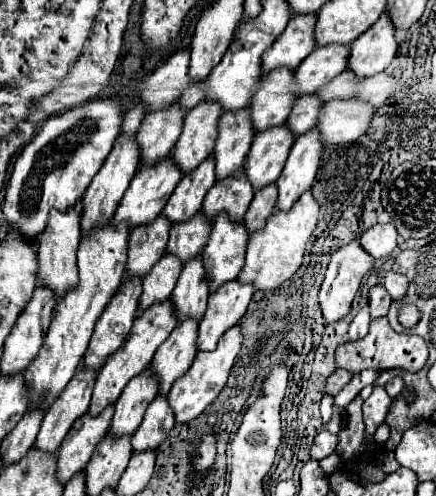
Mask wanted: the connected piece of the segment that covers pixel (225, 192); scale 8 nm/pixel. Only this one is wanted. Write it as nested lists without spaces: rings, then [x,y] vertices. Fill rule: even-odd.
[[[240,169],[240,173],[232,173],[232,177],[226,177],[220,181],[220,185],[214,185],[208,191],[204,197],[202,213],[214,221],[220,211],[228,211],[232,221],[242,221],[252,197],[254,189],[248,185],[248,181],[244,181],[244,171]]]

